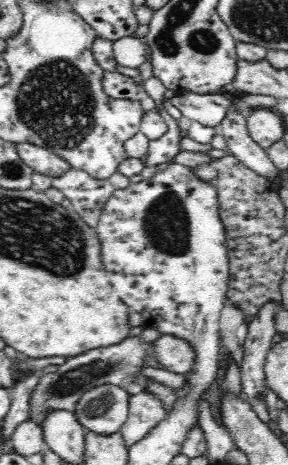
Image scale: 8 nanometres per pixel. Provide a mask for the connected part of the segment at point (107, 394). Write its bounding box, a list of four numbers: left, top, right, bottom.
[75,385,130,436]

